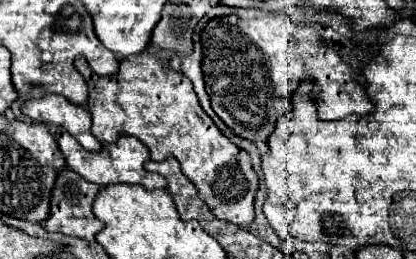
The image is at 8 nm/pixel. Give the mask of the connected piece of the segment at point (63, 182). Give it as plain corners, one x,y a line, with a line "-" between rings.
65,167
55,181
55,189
51,197
51,215
41,225
53,233
63,233
63,235
73,235
85,241
93,241
95,235
105,227
105,223
101,223
91,211
91,203
97,197
99,189
101,187
97,187
95,183
85,183
85,179
81,179
79,175
73,175
73,171

